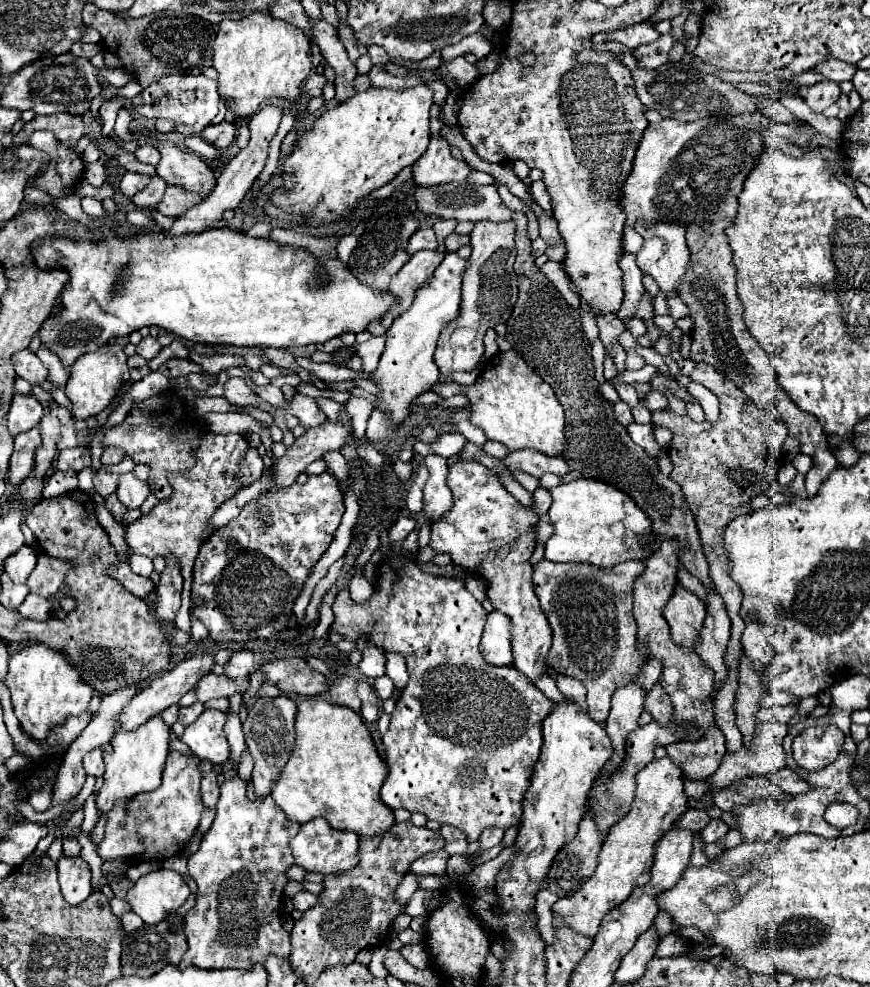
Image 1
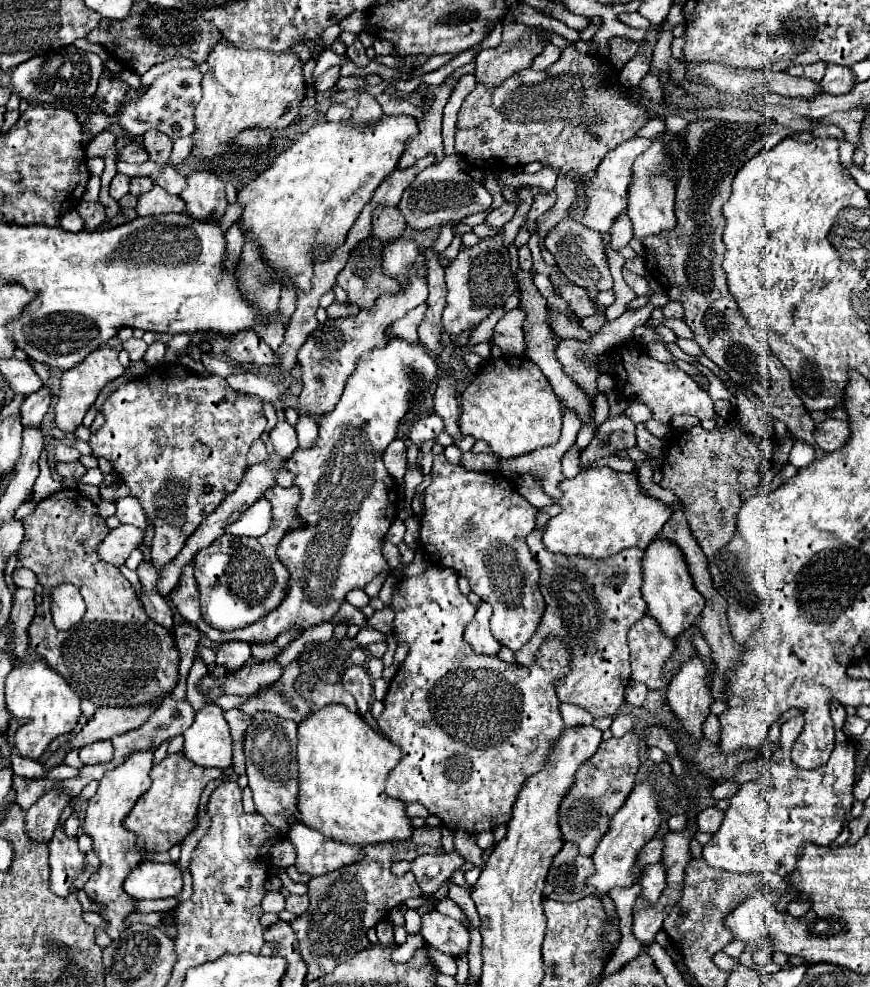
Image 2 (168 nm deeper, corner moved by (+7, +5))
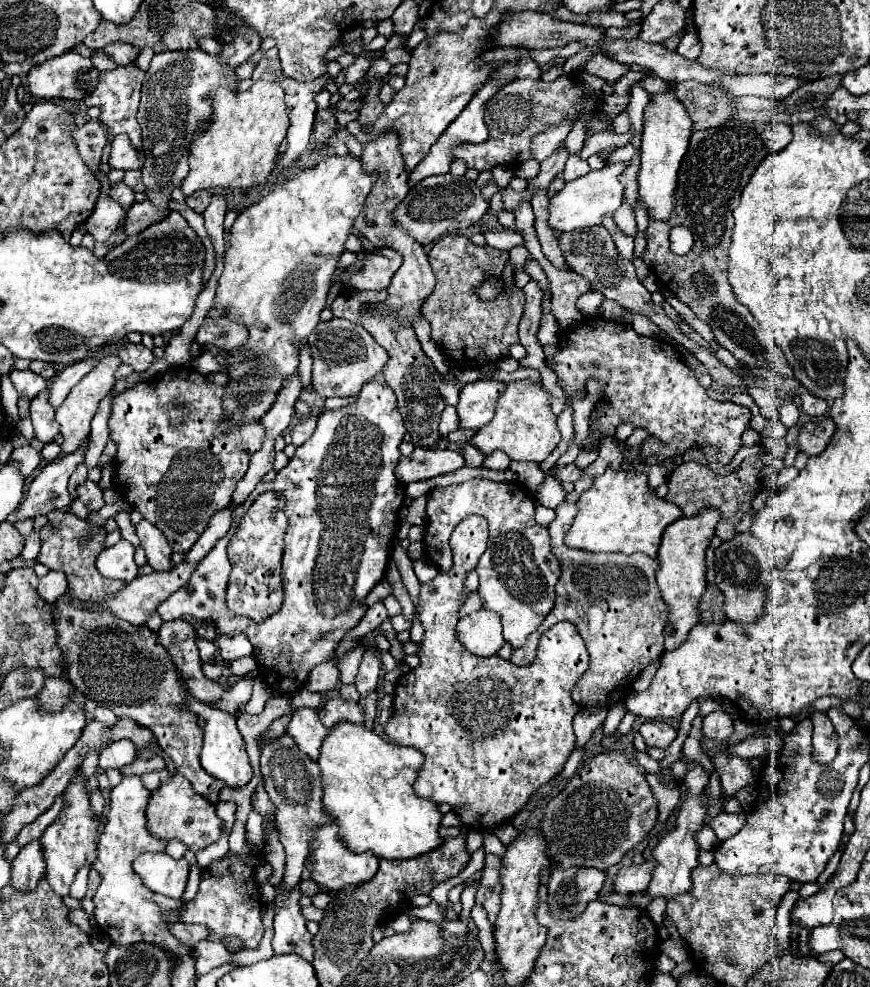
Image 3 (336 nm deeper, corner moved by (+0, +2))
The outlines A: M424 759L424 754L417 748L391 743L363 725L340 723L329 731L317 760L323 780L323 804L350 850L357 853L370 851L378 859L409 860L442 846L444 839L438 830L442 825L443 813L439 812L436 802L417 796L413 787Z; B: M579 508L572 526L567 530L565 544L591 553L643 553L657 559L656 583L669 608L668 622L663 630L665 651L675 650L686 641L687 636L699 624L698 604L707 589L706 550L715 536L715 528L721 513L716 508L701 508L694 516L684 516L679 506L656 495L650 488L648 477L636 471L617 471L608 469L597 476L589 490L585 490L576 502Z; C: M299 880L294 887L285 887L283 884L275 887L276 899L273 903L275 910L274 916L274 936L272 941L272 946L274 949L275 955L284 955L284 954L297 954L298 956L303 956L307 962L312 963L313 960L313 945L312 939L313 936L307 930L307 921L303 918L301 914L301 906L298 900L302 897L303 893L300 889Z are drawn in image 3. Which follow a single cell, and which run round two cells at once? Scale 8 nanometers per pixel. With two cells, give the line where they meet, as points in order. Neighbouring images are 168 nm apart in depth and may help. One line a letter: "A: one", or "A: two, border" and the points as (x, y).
A: one
B: two, border (683, 515), (674, 519), (663, 530), (661, 542), (657, 549), (657, 558)
C: one

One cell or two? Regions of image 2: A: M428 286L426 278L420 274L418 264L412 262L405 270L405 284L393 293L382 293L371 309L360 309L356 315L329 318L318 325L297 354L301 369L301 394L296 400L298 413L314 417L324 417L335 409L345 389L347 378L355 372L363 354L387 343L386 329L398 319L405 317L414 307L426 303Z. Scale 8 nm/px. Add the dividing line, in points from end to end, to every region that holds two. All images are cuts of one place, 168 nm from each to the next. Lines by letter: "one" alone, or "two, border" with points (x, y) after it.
A: one

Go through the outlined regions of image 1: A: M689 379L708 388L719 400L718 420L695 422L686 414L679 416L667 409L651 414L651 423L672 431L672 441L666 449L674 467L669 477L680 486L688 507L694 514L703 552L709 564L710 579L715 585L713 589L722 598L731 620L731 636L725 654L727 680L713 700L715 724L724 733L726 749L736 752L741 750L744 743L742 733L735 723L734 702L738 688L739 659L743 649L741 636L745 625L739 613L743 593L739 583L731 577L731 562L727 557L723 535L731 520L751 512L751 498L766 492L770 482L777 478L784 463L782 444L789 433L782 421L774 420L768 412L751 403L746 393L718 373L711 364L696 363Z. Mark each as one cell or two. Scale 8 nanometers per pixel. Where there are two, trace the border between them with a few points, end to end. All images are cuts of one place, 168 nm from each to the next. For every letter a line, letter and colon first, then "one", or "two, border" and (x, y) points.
A: one

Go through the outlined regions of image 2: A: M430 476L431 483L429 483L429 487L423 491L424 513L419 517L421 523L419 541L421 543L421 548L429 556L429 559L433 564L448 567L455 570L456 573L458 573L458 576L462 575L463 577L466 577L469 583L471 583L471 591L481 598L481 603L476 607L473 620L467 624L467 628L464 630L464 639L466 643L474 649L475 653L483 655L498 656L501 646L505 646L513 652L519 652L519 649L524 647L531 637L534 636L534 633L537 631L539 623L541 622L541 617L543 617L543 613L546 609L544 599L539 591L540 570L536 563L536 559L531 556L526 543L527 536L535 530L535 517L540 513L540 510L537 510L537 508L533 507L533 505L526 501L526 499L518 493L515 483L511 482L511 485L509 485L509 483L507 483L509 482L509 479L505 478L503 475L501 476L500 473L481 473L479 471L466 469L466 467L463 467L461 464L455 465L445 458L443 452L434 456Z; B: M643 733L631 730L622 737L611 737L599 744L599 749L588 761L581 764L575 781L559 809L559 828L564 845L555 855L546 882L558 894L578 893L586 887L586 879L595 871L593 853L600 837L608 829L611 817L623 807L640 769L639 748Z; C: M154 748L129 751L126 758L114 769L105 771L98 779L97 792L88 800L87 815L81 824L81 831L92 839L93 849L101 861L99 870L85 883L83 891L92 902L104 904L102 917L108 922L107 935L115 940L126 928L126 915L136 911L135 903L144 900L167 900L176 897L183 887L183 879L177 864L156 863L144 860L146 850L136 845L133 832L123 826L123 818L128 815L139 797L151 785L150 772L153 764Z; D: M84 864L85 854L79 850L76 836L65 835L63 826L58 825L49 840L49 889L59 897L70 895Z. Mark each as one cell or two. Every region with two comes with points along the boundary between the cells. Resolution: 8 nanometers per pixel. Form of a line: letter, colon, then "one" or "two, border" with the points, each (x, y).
A: two, border (481, 602), (484, 601), (491, 607), (489, 628), (492, 635), (502, 645)
B: two, border (564, 842), (572, 841), (581, 853), (591, 857)
C: two, border (143, 860), (127, 874), (122, 884), (123, 889), (136, 901)
D: one

